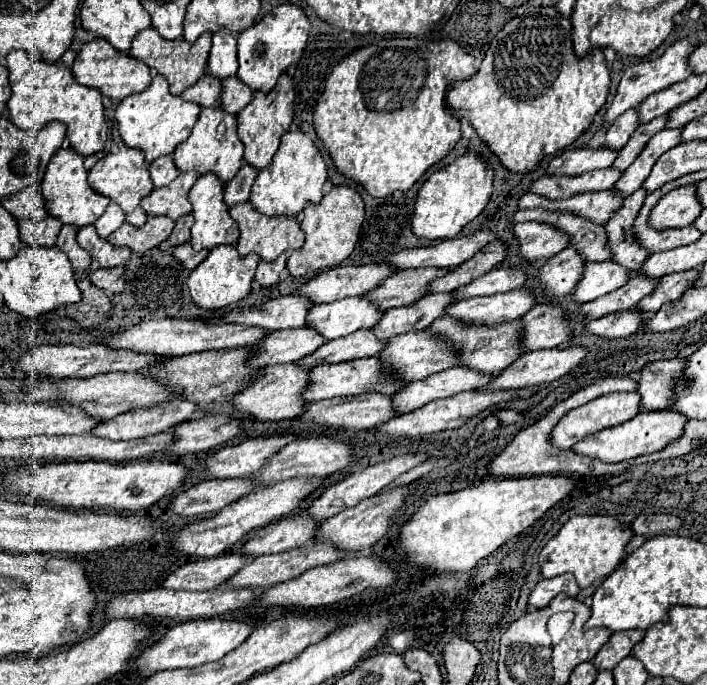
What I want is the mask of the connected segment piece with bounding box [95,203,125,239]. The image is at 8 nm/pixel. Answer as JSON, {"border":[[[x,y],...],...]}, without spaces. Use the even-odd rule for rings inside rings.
{"border":[[[109,203],[107,211],[101,215],[101,219],[95,223],[97,233],[107,239],[113,231],[117,231],[121,225],[125,223],[125,215],[121,211],[121,207],[117,207],[117,203]]]}

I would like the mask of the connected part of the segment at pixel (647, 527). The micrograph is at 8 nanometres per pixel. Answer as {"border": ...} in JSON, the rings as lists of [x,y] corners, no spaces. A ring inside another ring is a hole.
{"border":[[[659,513],[659,515],[639,515],[633,521],[633,531],[637,535],[645,535],[645,537],[655,537],[659,533],[667,533],[667,531],[677,531],[681,527],[681,519],[675,515],[667,515],[667,513]]]}

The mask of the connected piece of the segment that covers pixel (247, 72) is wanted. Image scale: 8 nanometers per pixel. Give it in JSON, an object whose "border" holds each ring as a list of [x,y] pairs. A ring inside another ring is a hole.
{"border":[[[289,3],[275,7],[269,15],[265,15],[251,29],[245,29],[237,39],[239,81],[251,87],[251,91],[269,93],[275,87],[279,75],[287,73],[291,65],[299,65],[299,59],[307,45],[307,37],[309,37],[309,21],[301,7],[289,5]]]}

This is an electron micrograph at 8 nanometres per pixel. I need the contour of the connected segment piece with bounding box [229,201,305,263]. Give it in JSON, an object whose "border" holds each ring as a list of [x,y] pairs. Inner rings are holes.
{"border":[[[239,203],[239,205],[233,205],[229,209],[229,215],[239,223],[239,231],[241,231],[241,237],[237,241],[237,251],[241,257],[249,255],[249,253],[257,253],[263,261],[275,261],[281,253],[285,251],[297,251],[299,247],[303,247],[303,231],[297,223],[297,219],[293,217],[263,217],[261,213],[257,213],[251,203]]]}

